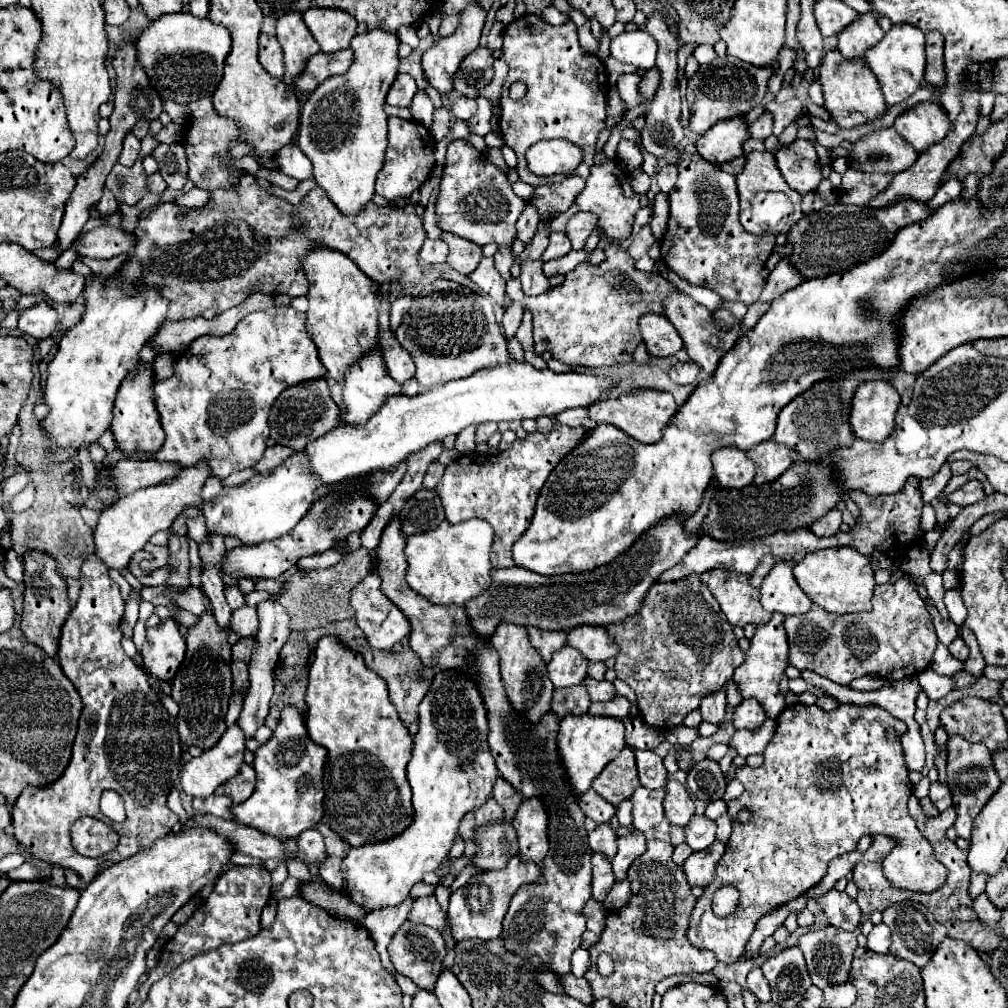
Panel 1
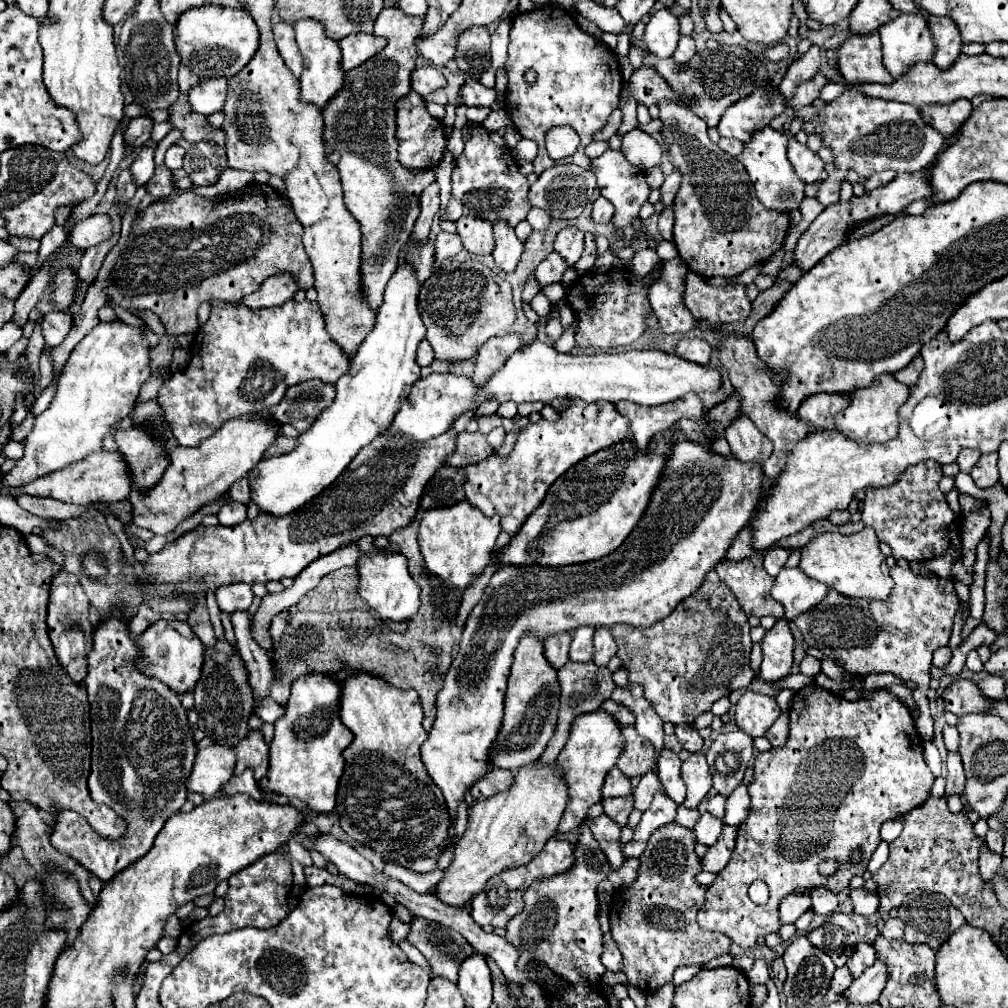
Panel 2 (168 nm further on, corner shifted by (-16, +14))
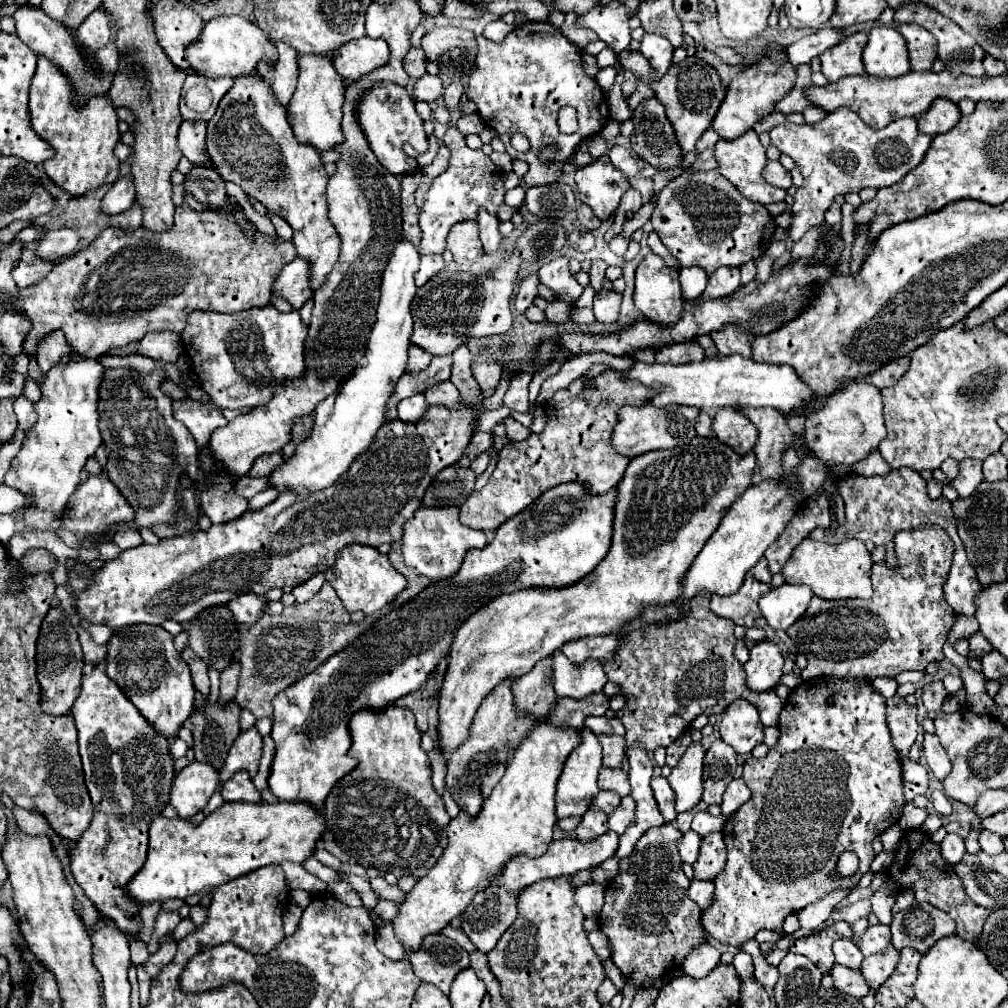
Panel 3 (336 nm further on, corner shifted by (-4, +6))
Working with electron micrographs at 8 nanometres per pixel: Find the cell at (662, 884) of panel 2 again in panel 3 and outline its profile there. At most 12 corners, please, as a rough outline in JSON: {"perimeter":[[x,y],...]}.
{"perimeter":[[672,824],[644,832],[600,930],[638,988],[706,944]]}

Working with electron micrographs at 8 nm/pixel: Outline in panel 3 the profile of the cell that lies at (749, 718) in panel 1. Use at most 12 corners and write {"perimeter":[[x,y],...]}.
{"perimeter":[[748,700],[726,708],[720,738],[738,754],[762,744],[762,724]]}

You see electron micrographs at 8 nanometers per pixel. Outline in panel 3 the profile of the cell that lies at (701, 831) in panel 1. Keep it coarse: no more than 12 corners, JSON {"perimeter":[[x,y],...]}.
{"perimeter":[[688,830],[678,840],[682,862],[694,864],[702,836]]}

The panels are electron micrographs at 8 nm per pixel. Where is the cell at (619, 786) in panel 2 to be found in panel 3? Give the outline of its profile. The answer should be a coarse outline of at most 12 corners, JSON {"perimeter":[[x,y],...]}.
{"perimeter":[[602,768],[600,790],[612,790],[620,798],[630,794],[624,770]]}

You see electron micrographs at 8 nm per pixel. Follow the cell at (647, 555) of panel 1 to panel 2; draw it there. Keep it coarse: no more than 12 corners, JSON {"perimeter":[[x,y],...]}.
{"perimeter":[[672,448],[618,550],[502,566],[422,762],[452,818],[490,770],[520,638],[650,628],[726,560],[762,464]]}

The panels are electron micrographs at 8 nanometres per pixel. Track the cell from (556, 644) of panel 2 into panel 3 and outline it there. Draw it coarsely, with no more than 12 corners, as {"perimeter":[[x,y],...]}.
{"perimeter":[[552,656],[514,682],[520,712],[544,718],[556,700]]}

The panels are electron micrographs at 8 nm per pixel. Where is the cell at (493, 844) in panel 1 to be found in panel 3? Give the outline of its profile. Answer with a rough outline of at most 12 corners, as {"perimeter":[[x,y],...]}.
{"perimeter":[[540,720],[392,920],[406,952],[552,842],[576,728]]}

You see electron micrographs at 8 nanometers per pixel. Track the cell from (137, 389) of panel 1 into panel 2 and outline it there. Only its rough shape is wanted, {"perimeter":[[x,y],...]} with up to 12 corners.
{"perimeter":[[142,426],[114,440],[132,488],[154,488],[170,464],[164,444]]}

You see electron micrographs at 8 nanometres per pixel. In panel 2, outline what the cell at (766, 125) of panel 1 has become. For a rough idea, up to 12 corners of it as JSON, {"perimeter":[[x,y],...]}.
{"perimeter":[[812,44],[788,68],[780,94],[790,100],[796,86],[818,72],[820,48]]}

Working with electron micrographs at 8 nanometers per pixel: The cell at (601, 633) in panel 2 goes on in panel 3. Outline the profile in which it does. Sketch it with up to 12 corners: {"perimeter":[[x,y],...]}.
{"perimeter":[[554,652],[554,690],[584,698],[606,684],[596,660],[571,663]]}

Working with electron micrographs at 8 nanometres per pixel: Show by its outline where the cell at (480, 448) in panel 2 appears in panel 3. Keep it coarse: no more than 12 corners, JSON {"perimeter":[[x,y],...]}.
{"perimeter":[[474,432],[460,468],[468,468],[480,452],[488,450],[492,436],[488,432]]}

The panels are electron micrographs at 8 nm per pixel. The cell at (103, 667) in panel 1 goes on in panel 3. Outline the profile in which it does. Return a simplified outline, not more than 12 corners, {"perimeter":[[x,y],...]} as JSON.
{"perimeter":[[102,664],[72,706],[90,828],[78,886],[138,936],[128,880],[174,778],[162,736]]}

